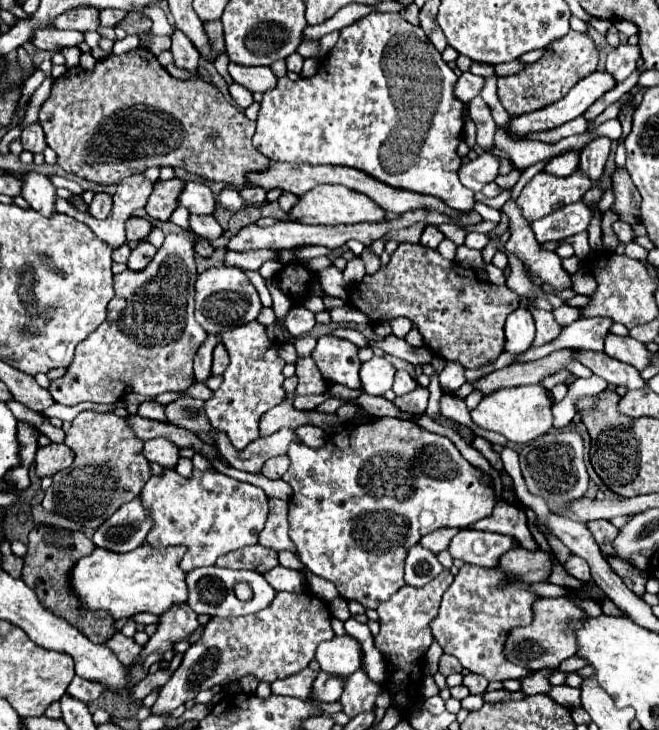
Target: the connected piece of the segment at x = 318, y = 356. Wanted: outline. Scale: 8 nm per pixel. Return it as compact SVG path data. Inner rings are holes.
M321 336L313 350L313 360L317 362L321 374L329 382L359 382L359 348L335 336Z

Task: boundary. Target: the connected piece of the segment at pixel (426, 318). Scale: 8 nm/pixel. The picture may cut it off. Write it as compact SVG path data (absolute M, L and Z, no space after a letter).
M409 242L399 244L399 250L391 254L387 266L381 266L375 274L367 274L351 290L351 296L345 300L331 298L321 290L319 282L315 282L311 294L321 296L327 306L351 304L361 310L371 324L405 316L421 332L425 346L431 348L433 354L461 362L465 368L481 368L497 360L505 346L505 318L521 306L521 298L507 286L481 282L475 270L445 260L433 248Z

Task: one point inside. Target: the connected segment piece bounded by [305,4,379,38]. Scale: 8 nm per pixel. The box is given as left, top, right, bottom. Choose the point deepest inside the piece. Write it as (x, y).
(349, 14)

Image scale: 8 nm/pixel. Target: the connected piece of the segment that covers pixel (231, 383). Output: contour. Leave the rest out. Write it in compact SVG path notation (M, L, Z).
M257 320L227 330L219 338L229 354L229 366L223 372L219 390L205 400L205 414L213 430L225 432L235 450L243 450L259 438L259 418L287 396L283 390L285 360L277 354L277 344L267 338L267 328Z

